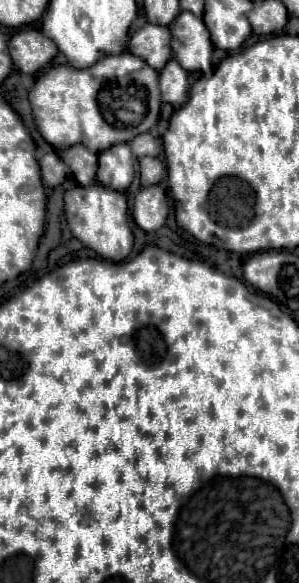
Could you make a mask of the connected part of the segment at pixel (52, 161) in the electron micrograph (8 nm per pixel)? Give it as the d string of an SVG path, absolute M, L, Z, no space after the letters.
M56 152L42 156L40 168L42 168L42 182L46 188L56 188L66 180L68 166L62 162L62 158Z

